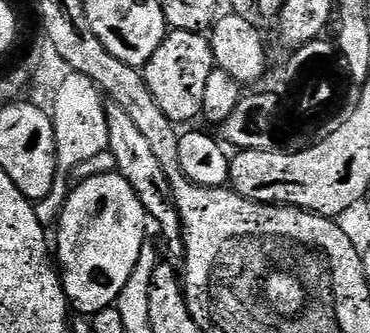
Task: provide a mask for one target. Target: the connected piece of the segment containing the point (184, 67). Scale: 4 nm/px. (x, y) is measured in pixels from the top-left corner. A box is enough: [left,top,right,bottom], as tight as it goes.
[143,29,214,123]

